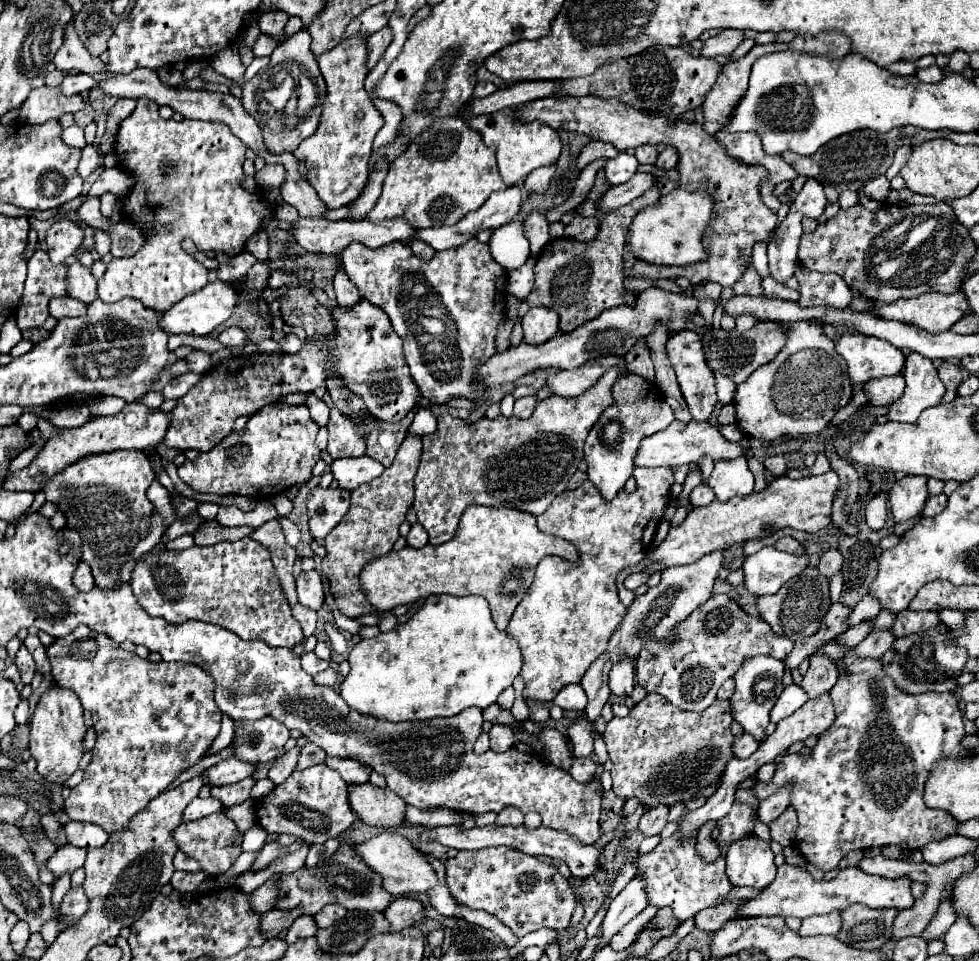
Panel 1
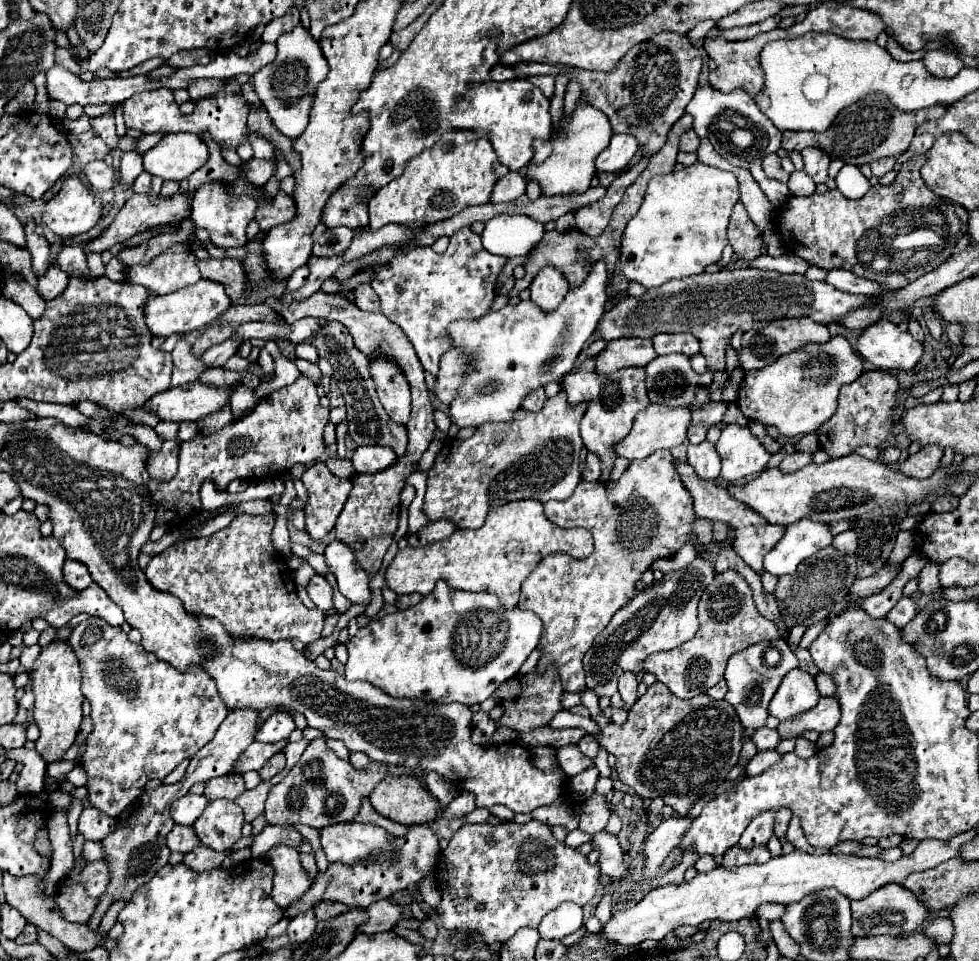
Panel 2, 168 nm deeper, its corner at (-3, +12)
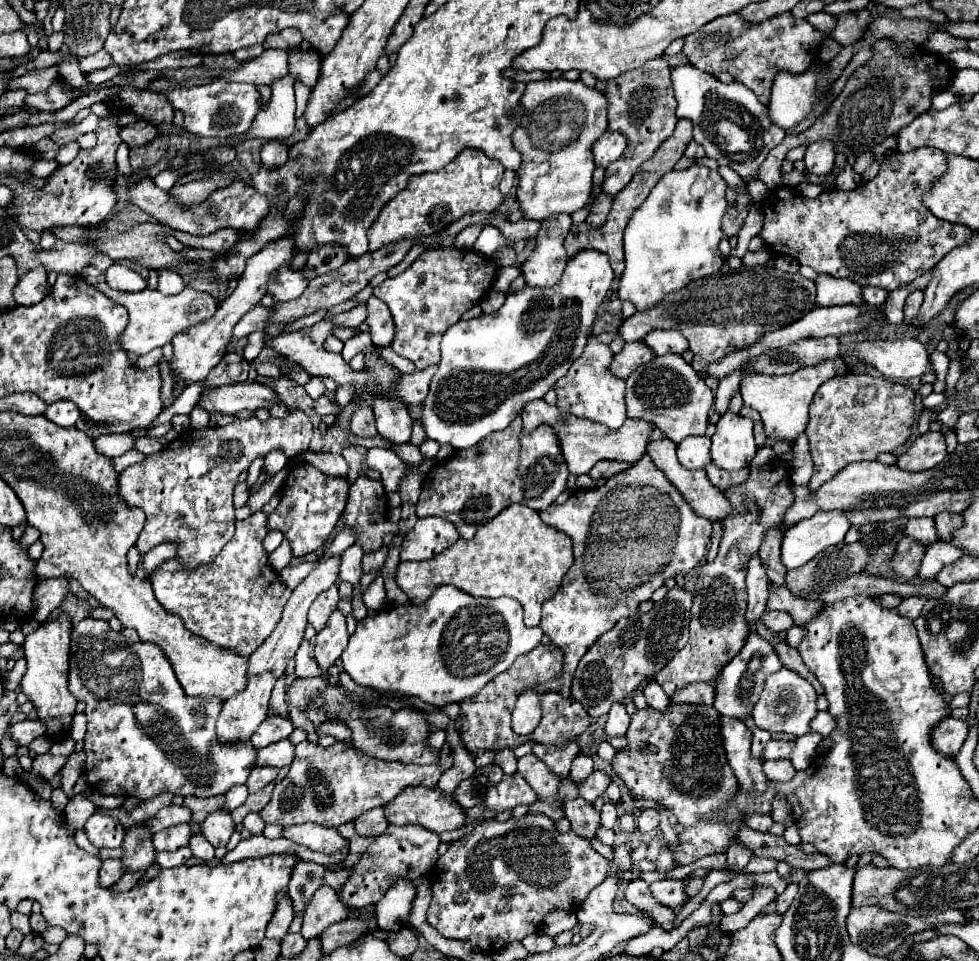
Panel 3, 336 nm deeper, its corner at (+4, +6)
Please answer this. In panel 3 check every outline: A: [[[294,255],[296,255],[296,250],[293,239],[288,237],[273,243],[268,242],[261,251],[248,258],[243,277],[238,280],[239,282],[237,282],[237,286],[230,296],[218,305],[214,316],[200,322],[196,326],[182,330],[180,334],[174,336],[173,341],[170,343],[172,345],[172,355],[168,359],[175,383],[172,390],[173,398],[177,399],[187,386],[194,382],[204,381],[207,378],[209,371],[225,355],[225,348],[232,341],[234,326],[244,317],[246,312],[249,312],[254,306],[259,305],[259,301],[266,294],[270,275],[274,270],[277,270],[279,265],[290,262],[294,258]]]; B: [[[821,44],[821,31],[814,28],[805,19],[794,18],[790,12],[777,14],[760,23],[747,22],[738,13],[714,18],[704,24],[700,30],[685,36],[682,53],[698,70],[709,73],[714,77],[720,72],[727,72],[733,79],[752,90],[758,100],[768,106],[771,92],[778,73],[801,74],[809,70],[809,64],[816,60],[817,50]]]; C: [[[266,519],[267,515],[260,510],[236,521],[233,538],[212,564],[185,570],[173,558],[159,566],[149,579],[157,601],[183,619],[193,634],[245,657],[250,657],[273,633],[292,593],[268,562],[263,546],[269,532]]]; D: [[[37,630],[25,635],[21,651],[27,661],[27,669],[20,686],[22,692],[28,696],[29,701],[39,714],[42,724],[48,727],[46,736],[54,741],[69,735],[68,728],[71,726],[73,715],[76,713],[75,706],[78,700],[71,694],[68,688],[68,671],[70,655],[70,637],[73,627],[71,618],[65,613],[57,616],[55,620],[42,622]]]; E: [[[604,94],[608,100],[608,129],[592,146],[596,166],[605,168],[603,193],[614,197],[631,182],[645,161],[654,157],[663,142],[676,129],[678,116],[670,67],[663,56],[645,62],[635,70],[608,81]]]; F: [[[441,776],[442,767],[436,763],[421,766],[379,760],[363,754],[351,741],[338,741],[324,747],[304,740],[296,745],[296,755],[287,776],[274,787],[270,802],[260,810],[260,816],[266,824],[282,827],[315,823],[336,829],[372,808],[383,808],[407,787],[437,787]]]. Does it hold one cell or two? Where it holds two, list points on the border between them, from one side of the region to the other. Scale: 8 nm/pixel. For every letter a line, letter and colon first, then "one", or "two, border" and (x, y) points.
A: one
B: one
C: one
D: one
E: two, border (608, 129), (619, 131), (627, 139), (627, 144), (624, 152), (605, 168)
F: one

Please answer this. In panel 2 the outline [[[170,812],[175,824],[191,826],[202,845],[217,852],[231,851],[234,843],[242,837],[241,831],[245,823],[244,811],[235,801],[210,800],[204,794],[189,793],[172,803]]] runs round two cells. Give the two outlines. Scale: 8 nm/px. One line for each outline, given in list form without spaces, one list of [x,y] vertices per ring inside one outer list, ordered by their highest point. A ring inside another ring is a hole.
[[[185,794],[172,803],[170,808],[174,823],[191,826],[202,815],[210,802],[210,798],[207,798],[204,794]]]
[[[218,799],[211,800],[191,828],[202,845],[217,852],[227,852],[242,837],[244,823],[244,811],[237,802]]]

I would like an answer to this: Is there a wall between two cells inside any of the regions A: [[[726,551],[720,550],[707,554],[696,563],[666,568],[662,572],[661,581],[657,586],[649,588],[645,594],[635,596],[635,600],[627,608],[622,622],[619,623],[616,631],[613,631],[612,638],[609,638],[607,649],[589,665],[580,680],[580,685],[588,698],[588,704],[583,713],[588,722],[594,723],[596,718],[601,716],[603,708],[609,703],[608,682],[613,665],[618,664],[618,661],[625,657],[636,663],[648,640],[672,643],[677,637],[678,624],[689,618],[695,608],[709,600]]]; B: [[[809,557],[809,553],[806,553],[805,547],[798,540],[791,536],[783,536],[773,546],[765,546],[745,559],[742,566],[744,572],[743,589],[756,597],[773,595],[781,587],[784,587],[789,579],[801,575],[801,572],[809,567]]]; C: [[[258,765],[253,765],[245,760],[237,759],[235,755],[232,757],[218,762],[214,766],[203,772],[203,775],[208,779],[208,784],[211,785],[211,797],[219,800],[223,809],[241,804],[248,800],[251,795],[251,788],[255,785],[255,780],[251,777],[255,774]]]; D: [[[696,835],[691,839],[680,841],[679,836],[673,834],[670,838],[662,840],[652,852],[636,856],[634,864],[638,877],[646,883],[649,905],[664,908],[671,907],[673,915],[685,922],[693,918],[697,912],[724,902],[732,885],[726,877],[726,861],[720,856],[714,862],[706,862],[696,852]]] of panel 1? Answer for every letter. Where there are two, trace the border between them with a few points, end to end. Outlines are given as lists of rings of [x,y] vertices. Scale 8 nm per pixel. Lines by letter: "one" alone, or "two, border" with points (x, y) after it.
A: one
B: two, border (772, 546), (792, 553), (805, 553)
C: two, border (250, 777), (245, 777), (234, 783), (213, 785), (211, 787)
D: one

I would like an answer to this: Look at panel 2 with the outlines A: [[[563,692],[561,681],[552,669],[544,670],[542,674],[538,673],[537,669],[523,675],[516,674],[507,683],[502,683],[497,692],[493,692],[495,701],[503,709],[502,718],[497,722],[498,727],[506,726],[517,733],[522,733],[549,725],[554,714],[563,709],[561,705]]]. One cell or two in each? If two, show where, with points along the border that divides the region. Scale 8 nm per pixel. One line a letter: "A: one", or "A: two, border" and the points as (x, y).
A: one

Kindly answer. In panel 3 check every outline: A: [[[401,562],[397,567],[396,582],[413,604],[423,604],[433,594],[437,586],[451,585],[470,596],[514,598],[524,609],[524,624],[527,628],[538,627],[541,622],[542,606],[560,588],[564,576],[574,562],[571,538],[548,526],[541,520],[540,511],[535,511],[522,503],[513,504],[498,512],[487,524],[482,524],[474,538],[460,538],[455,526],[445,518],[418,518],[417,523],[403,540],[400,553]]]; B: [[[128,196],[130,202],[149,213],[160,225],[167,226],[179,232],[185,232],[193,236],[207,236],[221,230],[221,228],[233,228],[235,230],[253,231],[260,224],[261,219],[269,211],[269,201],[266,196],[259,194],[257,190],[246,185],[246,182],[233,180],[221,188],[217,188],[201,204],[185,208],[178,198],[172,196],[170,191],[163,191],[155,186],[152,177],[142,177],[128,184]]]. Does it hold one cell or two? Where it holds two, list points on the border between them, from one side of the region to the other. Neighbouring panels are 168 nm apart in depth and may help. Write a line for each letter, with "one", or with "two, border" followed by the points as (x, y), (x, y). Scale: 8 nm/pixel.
A: two, border (459, 539), (436, 556), (422, 560), (401, 561)
B: one

